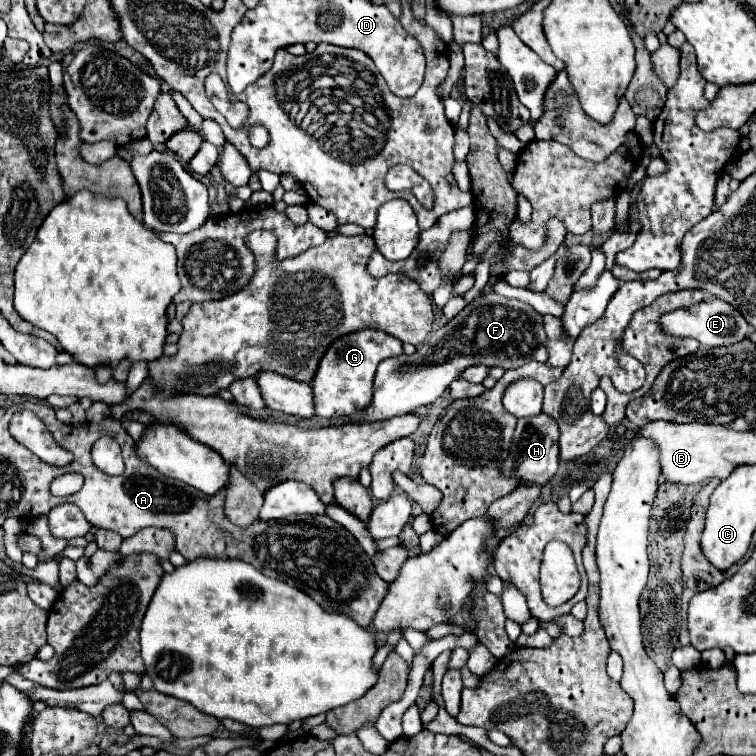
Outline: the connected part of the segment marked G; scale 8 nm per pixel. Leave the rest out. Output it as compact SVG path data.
M363 328L361 332L351 332L349 336L341 336L329 344L317 372L313 374L311 388L313 388L313 404L315 414L333 418L333 416L347 416L355 410L367 406L371 402L371 380L375 376L375 368L381 360L403 354L401 340L389 336L387 332L377 332L373 328Z

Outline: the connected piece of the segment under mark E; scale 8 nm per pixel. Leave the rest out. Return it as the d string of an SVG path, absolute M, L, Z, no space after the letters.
M711 298L711 300L705 300L705 302L697 304L697 306L669 312L669 314L665 314L661 318L661 326L663 326L663 330L667 334L673 334L673 336L691 336L691 338L699 340L705 346L729 346L729 344L737 344L749 332L749 324L741 316L741 312L737 312L731 304L727 304L721 298Z

